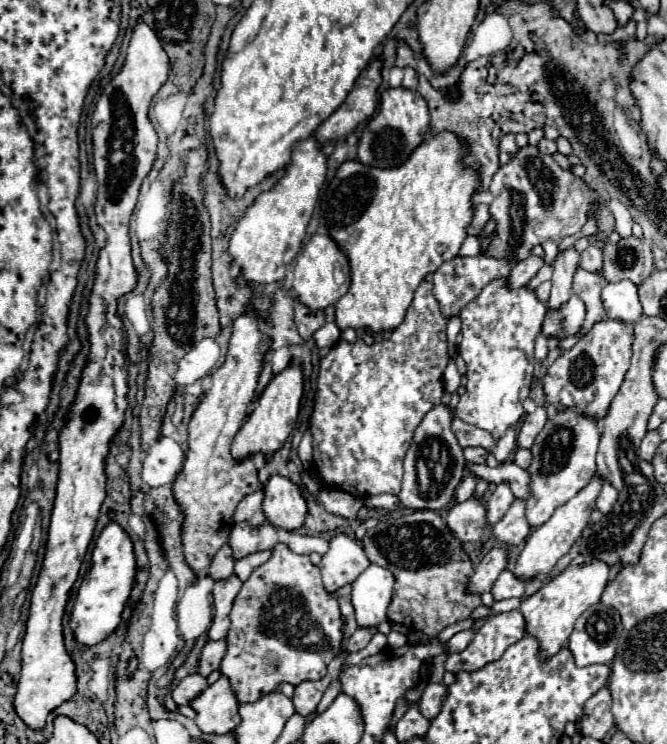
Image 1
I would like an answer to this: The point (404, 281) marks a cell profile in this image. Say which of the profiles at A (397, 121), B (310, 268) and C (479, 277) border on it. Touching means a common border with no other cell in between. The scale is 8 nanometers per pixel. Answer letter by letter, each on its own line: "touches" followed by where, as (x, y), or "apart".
A: touches (391, 166)
B: touches (348, 260)
C: touches (445, 261)

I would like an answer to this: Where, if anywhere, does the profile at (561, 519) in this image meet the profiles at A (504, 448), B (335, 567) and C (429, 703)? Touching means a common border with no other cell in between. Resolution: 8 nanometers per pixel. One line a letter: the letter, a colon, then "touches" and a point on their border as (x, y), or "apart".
A: apart
B: apart
C: apart

